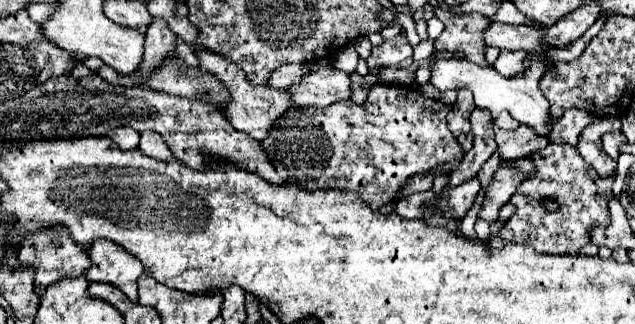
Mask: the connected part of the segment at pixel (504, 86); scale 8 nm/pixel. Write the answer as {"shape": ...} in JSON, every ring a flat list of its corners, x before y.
{"shape":[[534,54,532,66,528,66,524,72,512,76,512,78,504,78,502,74,498,74,492,66,478,66,474,62,468,60,432,60,432,78,430,82,440,90,460,90,460,88,468,88,474,94,474,102,478,108,486,108,490,110,494,116,502,110,510,112,512,118,516,118,520,124,526,124,530,128,534,128,534,132,538,136,550,136,552,132,552,114,550,114,550,102,542,96,542,90,538,88,538,82,542,80,542,76,546,74,546,56,544,54]]}

